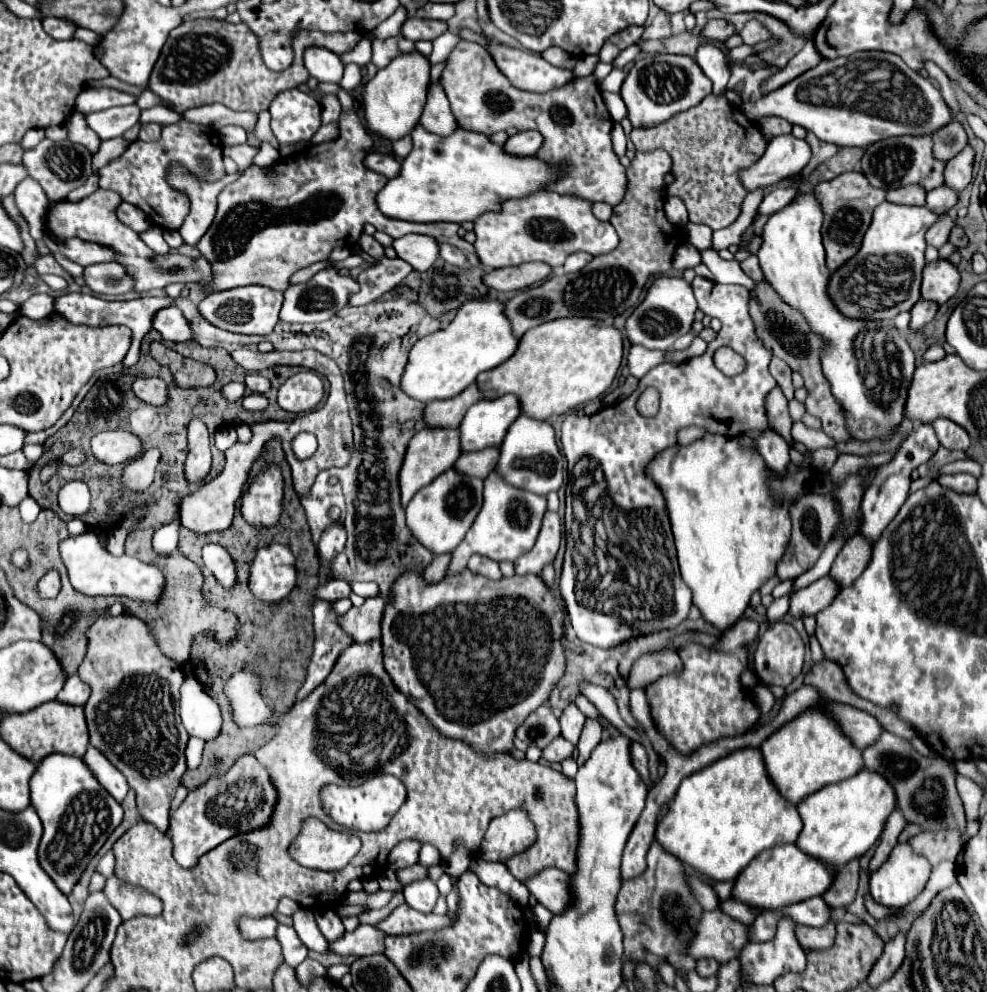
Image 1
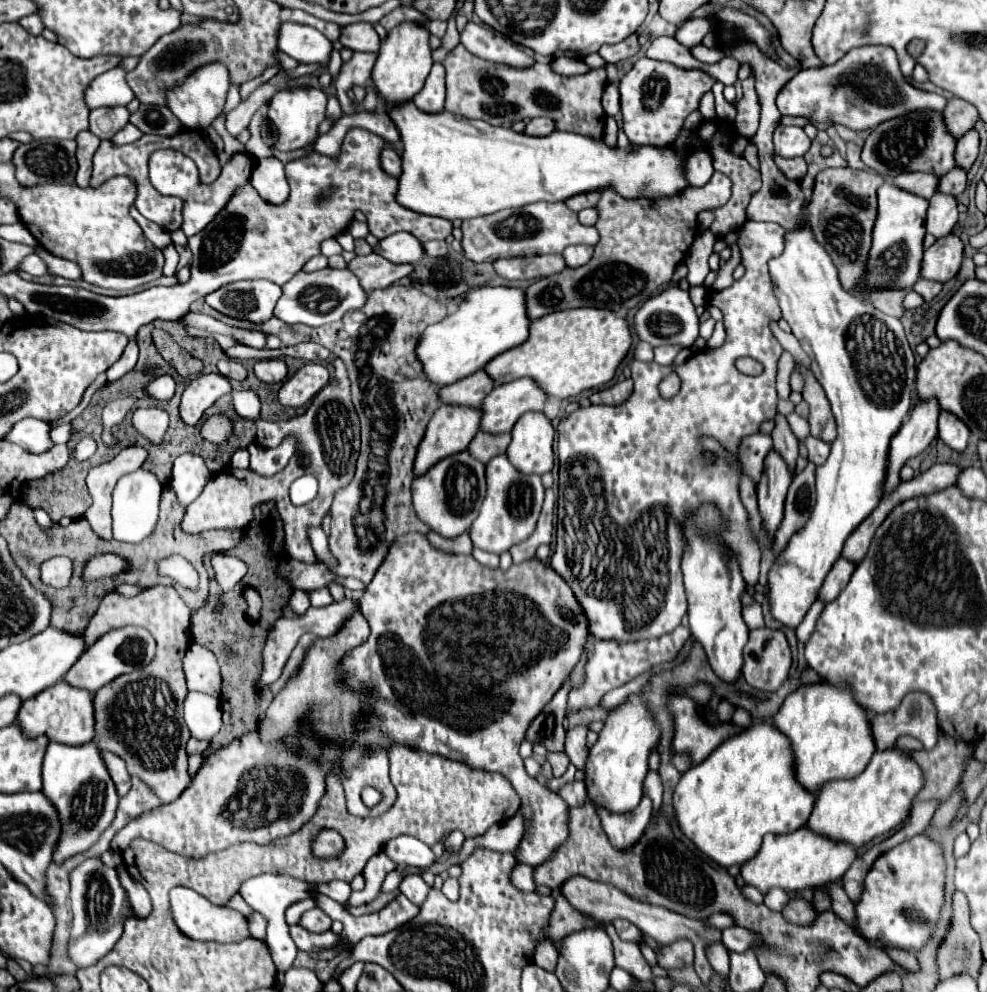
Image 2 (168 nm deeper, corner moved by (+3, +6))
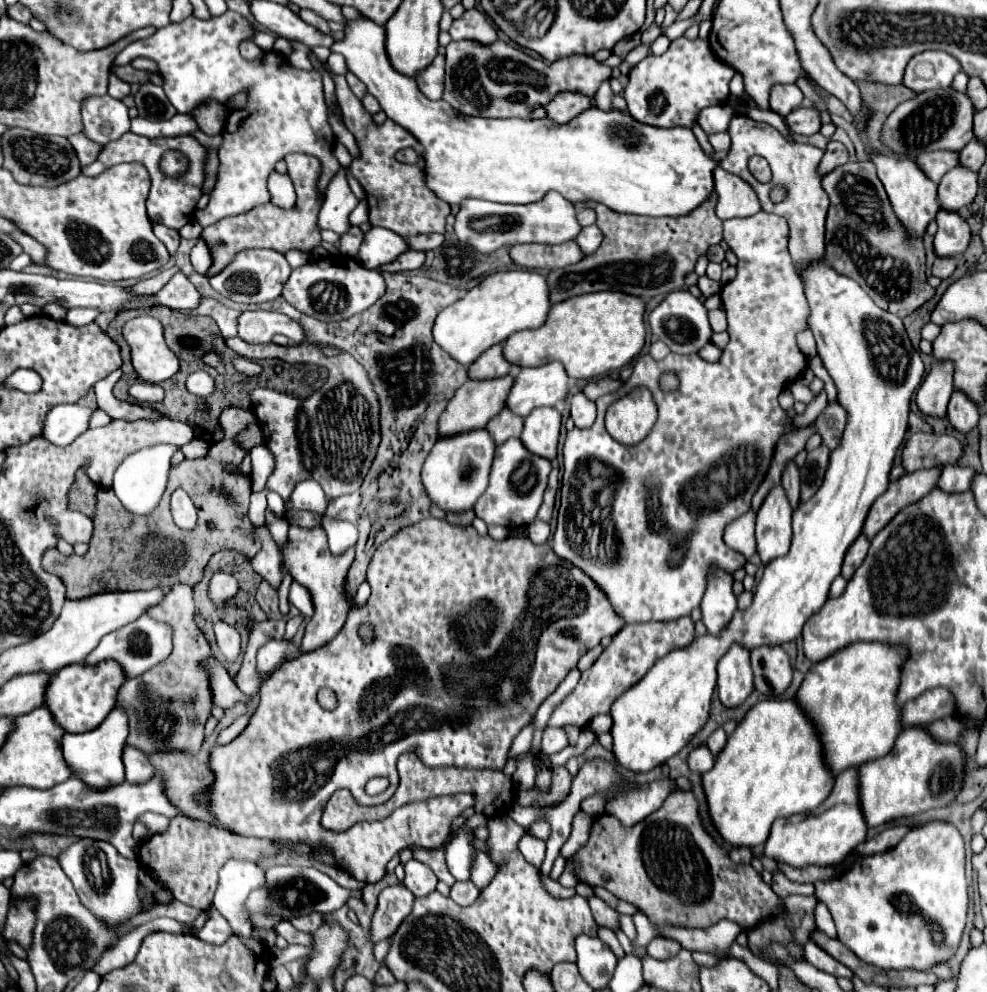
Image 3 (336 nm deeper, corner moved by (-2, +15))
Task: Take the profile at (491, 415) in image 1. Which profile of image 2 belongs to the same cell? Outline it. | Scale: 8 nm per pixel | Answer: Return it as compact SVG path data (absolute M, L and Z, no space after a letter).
M532 379L496 385L480 403L480 431L508 433L526 411L542 411L546 393Z

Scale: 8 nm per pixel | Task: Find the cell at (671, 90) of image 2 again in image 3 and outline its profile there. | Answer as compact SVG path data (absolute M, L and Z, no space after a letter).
M681 36L669 44L669 50L663 56L649 54L629 72L629 84L625 88L627 108L631 116L643 124L661 128L693 128L703 108L727 102L729 80L733 74L735 70L731 66L715 58L707 40L689 40Z

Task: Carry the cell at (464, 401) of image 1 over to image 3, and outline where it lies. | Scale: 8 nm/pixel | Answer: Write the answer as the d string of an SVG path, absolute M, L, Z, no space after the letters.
M495 344L495 348L483 352L483 356L479 356L479 360L475 360L475 364L469 366L469 378L487 380L507 376L511 370L513 370L511 362L507 362L503 356L503 344Z

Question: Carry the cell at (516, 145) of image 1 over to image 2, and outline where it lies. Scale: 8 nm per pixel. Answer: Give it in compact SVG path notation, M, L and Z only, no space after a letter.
M538 117L538 119L532 119L526 129L524 129L528 135L534 135L534 137L546 137L554 131L554 123L546 117Z

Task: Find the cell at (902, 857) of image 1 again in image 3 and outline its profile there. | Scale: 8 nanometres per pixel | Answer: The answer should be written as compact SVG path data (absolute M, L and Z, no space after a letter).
M927 822L909 830L895 848L861 856L847 874L829 882L815 882L815 898L829 908L839 940L855 952L859 960L865 960L865 964L881 970L931 970L935 964L947 962L955 954L965 930L969 894L963 838L949 822Z

